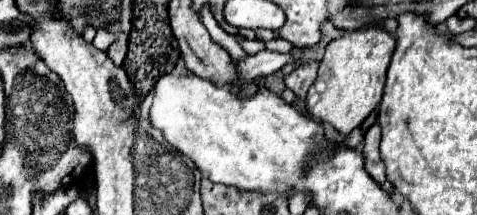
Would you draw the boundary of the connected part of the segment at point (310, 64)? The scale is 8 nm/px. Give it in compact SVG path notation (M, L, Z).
M307 60L307 66L297 66L291 74L285 76L285 86L289 90L293 90L297 94L297 98L305 100L309 86L317 78L317 68L319 68L317 60Z

